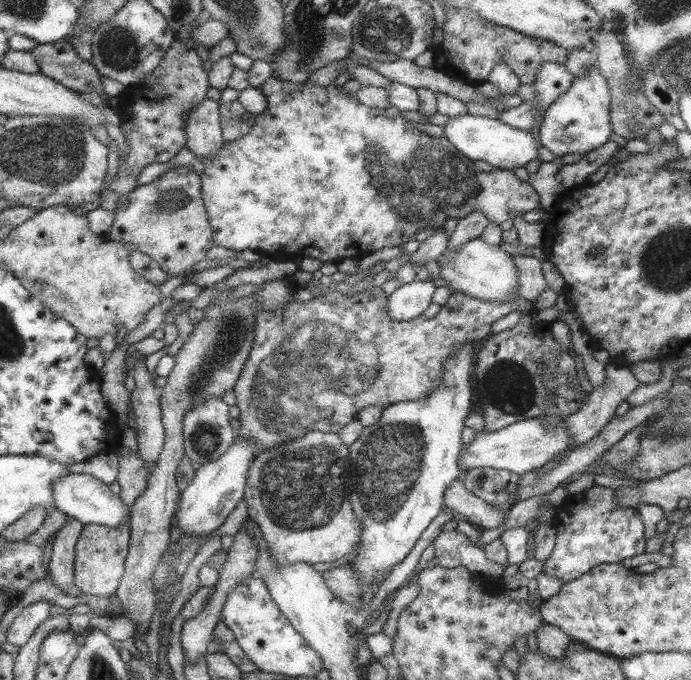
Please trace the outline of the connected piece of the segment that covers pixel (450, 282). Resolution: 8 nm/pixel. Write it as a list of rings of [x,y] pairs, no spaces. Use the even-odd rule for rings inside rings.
[[[480,237],[462,244],[458,252],[444,252],[436,261],[440,265],[440,276],[446,284],[466,296],[492,302],[508,302],[518,294],[518,273],[514,267],[512,252],[502,245],[486,244]]]

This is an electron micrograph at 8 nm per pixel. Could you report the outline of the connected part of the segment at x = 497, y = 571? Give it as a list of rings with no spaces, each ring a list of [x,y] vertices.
[[[454,529],[444,531],[433,542],[437,564],[444,568],[463,566],[478,575],[488,575],[490,578],[500,578],[504,566],[496,564],[486,558],[484,550],[476,547],[464,534]]]

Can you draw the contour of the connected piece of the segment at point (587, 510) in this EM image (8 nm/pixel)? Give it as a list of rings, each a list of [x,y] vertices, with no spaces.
[[[594,484],[580,494],[568,495],[550,517],[557,529],[555,547],[545,560],[542,573],[563,582],[579,579],[597,564],[621,563],[626,558],[644,554],[646,536],[638,509],[620,505],[619,492]]]

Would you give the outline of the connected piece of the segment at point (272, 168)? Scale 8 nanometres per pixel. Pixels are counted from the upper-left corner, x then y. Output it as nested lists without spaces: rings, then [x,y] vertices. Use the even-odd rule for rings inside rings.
[[[271,76],[259,88],[266,95],[267,109],[264,114],[256,115],[255,123],[248,134],[234,142],[225,142],[225,145],[211,160],[203,160],[203,157],[196,156],[190,148],[185,146],[170,162],[149,164],[140,173],[136,184],[137,186],[150,184],[162,173],[175,166],[194,167],[195,171],[203,177],[203,201],[207,207],[211,228],[214,230],[216,246],[234,251],[254,250],[259,254],[276,259],[311,257],[322,263],[335,264],[344,260],[359,262],[364,257],[383,248],[399,247],[402,242],[409,241],[416,232],[422,232],[425,228],[433,228],[436,225],[443,225],[451,217],[468,217],[472,216],[472,212],[482,212],[488,221],[500,225],[511,218],[524,217],[527,212],[541,208],[539,206],[539,193],[529,182],[518,180],[516,174],[512,174],[512,170],[496,169],[488,173],[480,171],[480,168],[476,168],[476,160],[470,160],[464,156],[447,137],[432,137],[421,133],[410,125],[410,120],[402,116],[401,111],[396,107],[370,108],[366,104],[360,104],[358,97],[353,96],[352,93],[340,93],[341,87],[334,85],[334,82],[330,83],[328,87],[320,87],[310,81],[296,84],[290,81],[280,81]]]

